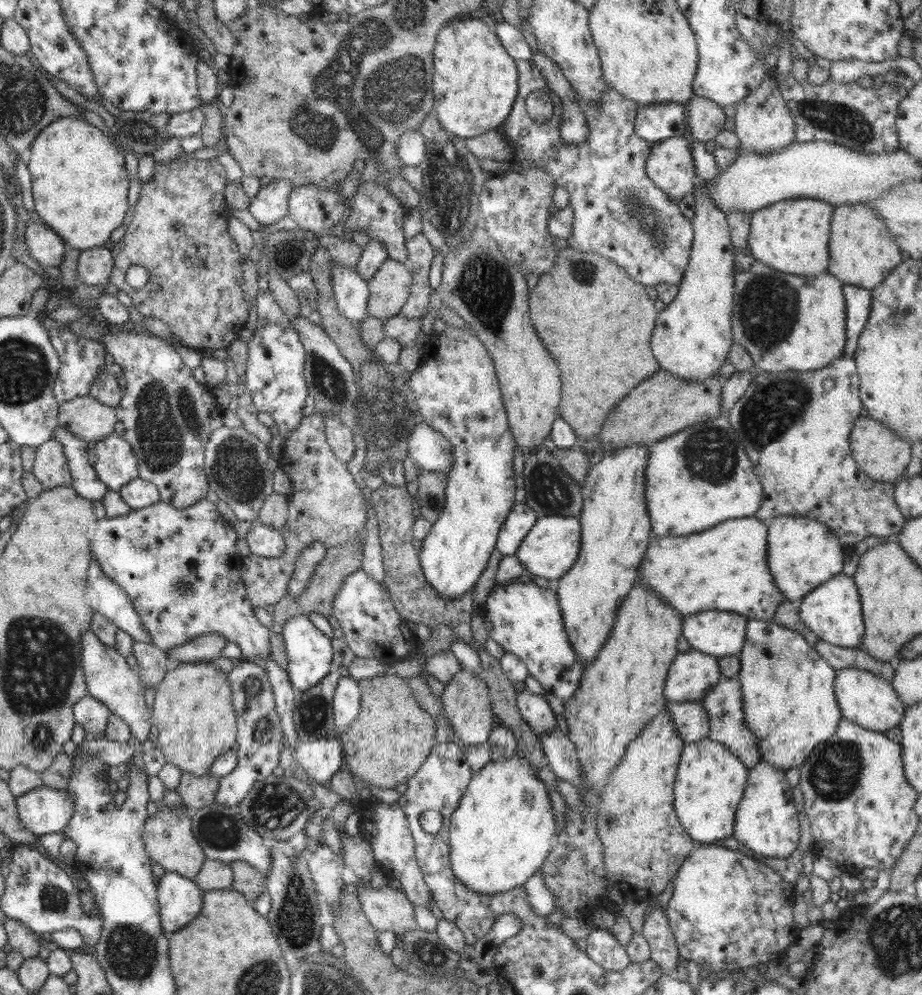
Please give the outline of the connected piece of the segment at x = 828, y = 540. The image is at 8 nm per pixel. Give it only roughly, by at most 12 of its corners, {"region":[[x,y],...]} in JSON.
{"region":[[777,516],[767,567],[788,601],[842,572],[825,524]]}

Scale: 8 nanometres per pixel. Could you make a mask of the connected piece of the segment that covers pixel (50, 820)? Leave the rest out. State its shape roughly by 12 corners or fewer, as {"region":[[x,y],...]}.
{"region":[[34,788],[16,799],[21,825],[37,837],[63,832],[74,794]]}

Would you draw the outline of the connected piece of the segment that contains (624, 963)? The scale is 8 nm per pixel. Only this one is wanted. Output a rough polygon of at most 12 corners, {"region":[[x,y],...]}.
{"region":[[594,925],[586,954],[606,970],[631,963],[608,928]]}

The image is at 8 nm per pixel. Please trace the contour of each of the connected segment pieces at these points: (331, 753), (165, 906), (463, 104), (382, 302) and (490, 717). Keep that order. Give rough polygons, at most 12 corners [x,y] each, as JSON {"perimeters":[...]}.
{"perimeters":[[[337,738],[299,741],[294,766],[328,785],[340,771]],[[165,871],[157,886],[164,934],[202,910],[193,879]],[[480,19],[441,27],[434,110],[463,139],[498,130],[516,61]],[[386,259],[367,280],[368,315],[399,315],[409,297],[407,264]],[[460,669],[441,701],[459,740],[487,742],[495,726],[488,686]]]}

